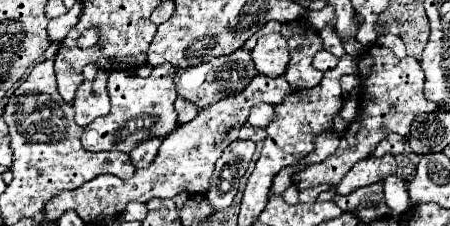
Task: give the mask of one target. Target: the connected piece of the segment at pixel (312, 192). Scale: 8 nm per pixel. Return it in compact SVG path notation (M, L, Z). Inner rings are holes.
M331 185L311 187L311 189L307 189L307 191L301 191L301 193L299 193L299 199L301 199L301 203L315 203L317 197L319 197L319 193L321 193L321 191L327 191L327 189L331 189Z

